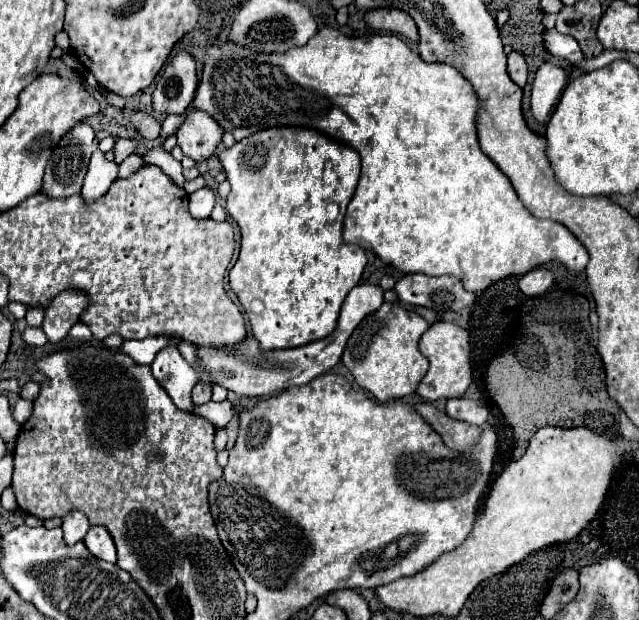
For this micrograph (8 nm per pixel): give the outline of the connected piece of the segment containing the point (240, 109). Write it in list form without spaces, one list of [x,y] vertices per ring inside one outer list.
[[[322,26],[318,30],[318,34],[312,36],[312,40],[308,40],[306,46],[290,48],[284,54],[248,52],[236,44],[224,44],[220,48],[216,48],[216,46],[206,48],[204,74],[202,74],[202,82],[198,86],[198,92],[196,92],[194,108],[208,112],[226,132],[230,132],[234,136],[234,140],[242,140],[242,138],[246,138],[252,132],[258,132],[262,128],[286,126],[288,124],[288,126],[316,128],[322,134],[328,134],[328,136],[336,138],[338,142],[352,146],[362,158],[362,174],[360,174],[360,182],[358,182],[356,192],[354,192],[354,196],[348,204],[348,210],[346,210],[342,236],[350,244],[360,244],[362,248],[376,252],[376,256],[380,260],[394,266],[402,274],[420,272],[426,276],[456,276],[458,280],[462,280],[462,284],[468,292],[480,294],[480,292],[484,292],[484,288],[490,288],[492,284],[496,284],[496,280],[504,280],[508,276],[524,276],[530,270],[540,268],[542,264],[552,262],[552,260],[564,264],[570,272],[582,272],[588,264],[588,252],[580,244],[580,240],[566,226],[562,226],[558,222],[534,218],[524,208],[524,204],[520,202],[520,198],[518,198],[514,186],[510,184],[510,180],[506,178],[506,174],[480,150],[478,128],[476,128],[480,100],[478,100],[474,88],[470,86],[470,82],[464,80],[454,66],[424,62],[396,34],[372,34],[372,36],[362,36],[362,38],[346,38],[342,32],[338,32],[330,26]]]

